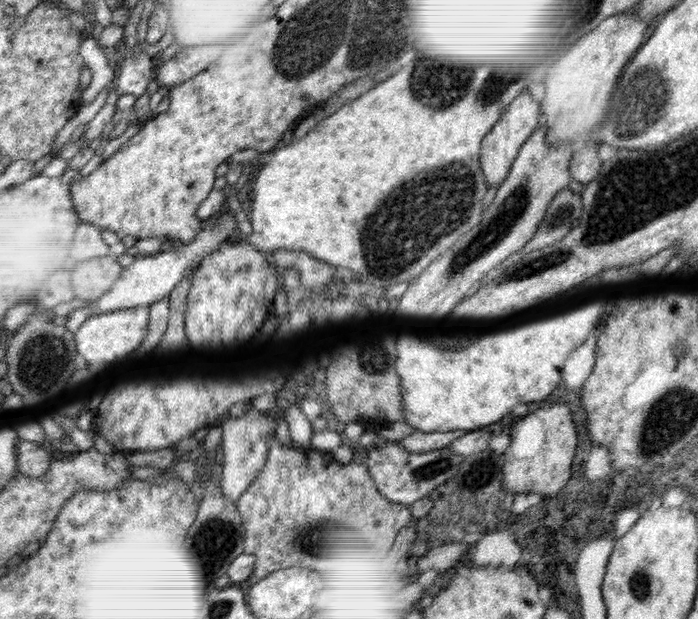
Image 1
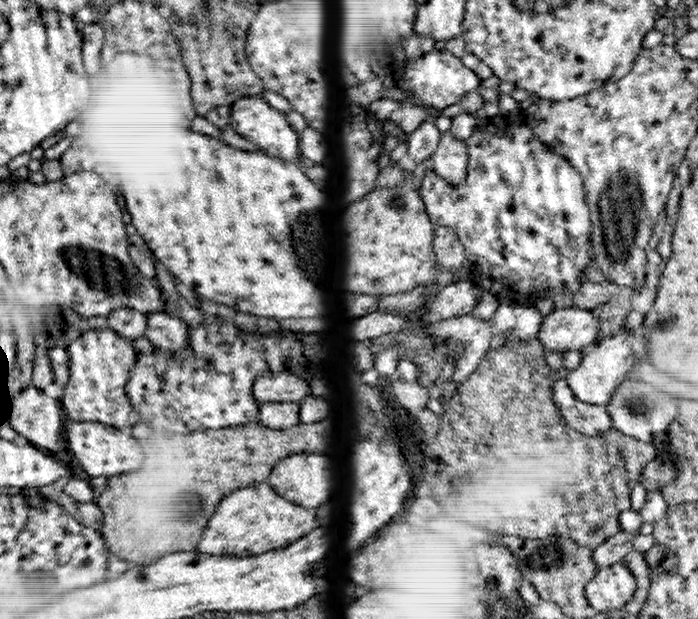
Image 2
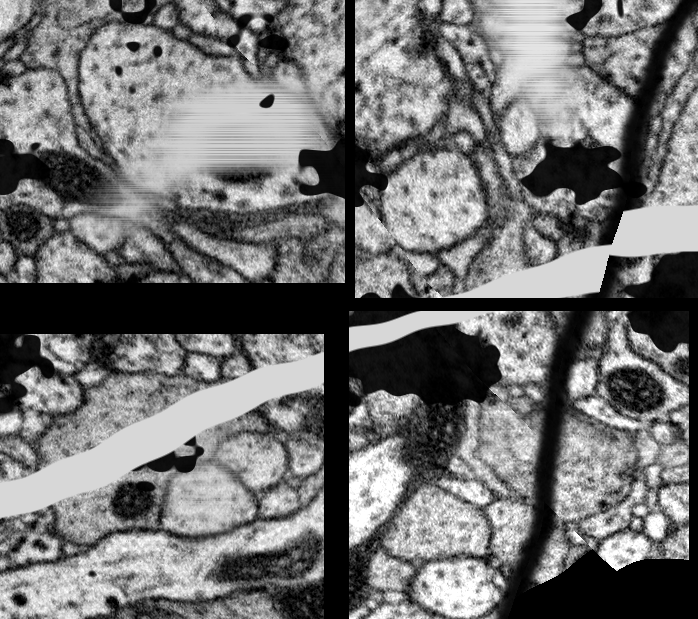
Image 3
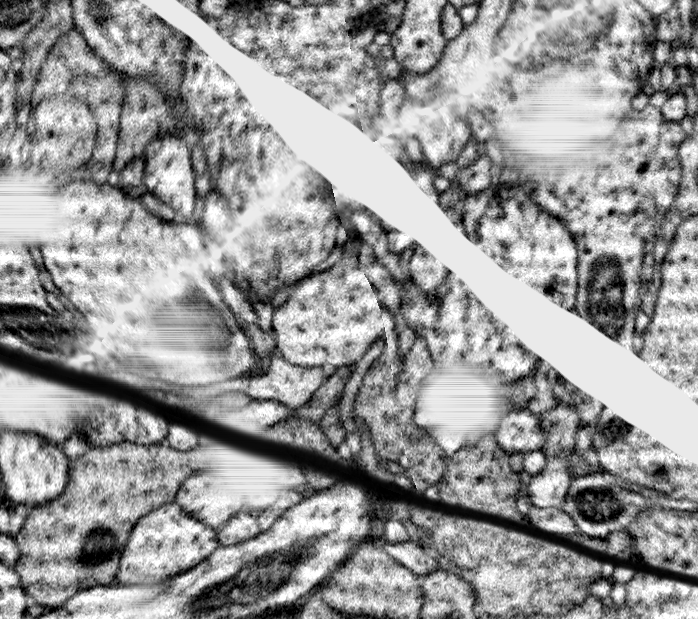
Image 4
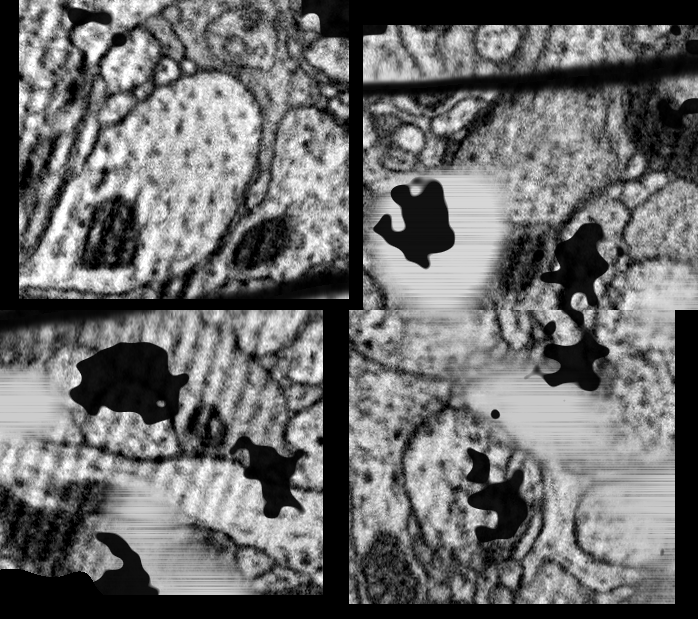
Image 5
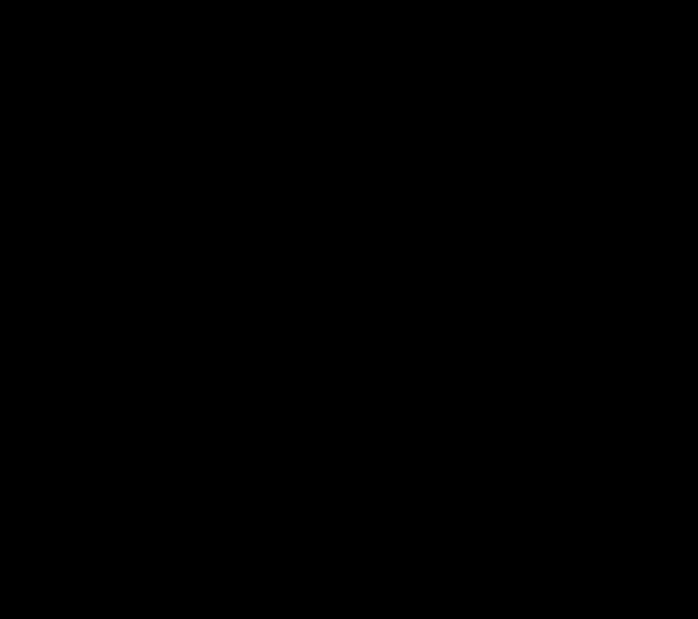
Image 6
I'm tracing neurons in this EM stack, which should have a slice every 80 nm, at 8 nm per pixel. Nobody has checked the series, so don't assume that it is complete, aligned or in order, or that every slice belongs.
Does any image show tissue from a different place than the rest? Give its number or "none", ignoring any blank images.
1

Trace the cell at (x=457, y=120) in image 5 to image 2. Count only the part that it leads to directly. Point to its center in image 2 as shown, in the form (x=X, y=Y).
(x=585, y=418)

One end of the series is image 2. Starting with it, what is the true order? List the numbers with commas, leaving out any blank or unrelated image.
2, 4, 3, 5

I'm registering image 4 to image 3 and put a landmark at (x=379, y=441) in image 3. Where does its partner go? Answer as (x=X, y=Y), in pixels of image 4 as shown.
(x=321, y=499)

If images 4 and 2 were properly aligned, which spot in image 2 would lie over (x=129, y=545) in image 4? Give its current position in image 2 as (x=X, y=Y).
(x=215, y=512)

